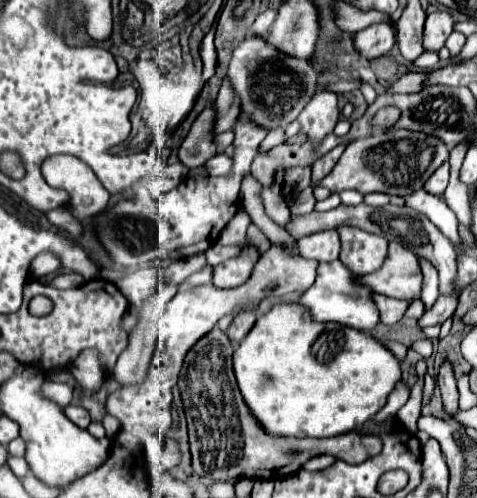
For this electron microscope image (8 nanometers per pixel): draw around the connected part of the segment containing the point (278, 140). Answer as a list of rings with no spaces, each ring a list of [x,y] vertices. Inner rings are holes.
[[[279,128],[279,130],[271,130],[271,132],[267,134],[267,138],[261,142],[259,150],[261,150],[261,152],[269,152],[271,148],[275,148],[275,146],[283,144],[283,140],[285,140],[285,134],[283,134],[283,130],[281,130],[281,128]]]

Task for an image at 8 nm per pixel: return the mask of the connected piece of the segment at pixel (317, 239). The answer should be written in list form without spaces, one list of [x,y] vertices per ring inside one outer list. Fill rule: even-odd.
[[[325,230],[325,232],[315,232],[299,242],[299,252],[303,258],[313,258],[317,262],[331,262],[339,258],[341,242],[337,230]]]

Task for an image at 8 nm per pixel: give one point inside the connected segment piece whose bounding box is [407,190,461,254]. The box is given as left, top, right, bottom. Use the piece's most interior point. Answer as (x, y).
(434, 208)

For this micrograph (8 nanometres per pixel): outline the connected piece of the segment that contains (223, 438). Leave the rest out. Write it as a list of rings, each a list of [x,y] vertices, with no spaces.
[[[213,328],[205,338],[201,338],[193,350],[185,356],[181,374],[179,374],[179,392],[185,408],[187,428],[189,428],[189,444],[193,456],[195,474],[209,478],[213,482],[231,480],[231,478],[279,478],[283,468],[289,466],[289,474],[303,468],[307,460],[319,454],[331,454],[337,460],[350,464],[361,464],[367,458],[381,452],[383,440],[377,434],[361,434],[347,432],[333,438],[289,438],[289,436],[273,436],[257,422],[245,404],[231,362],[233,346],[225,332]]]

